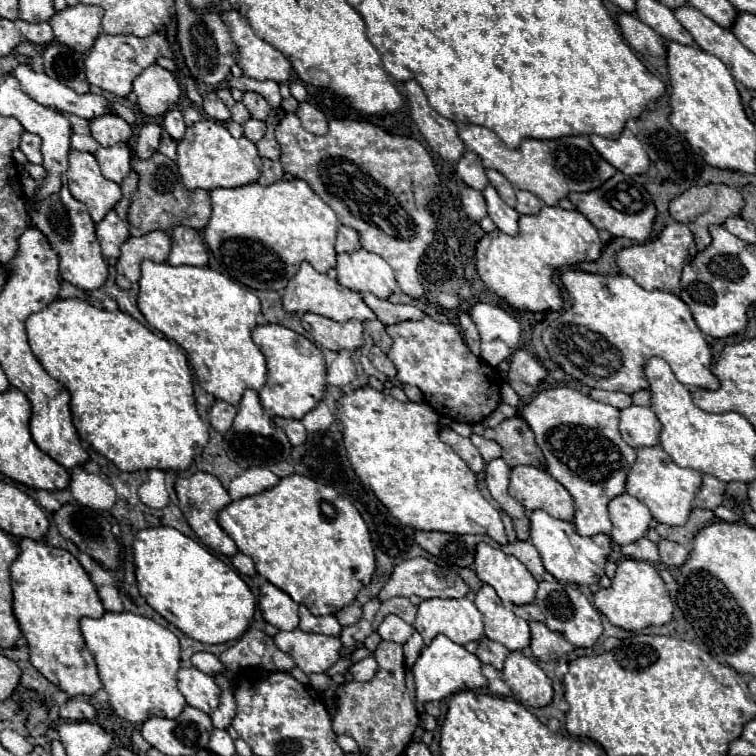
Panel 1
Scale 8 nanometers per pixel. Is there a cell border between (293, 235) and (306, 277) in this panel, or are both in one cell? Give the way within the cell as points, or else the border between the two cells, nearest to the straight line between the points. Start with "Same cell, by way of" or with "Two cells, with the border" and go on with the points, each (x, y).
Two cells, with the border (282, 295), (290, 279), (296, 275), (304, 261), (310, 263), (316, 271), (326, 274)

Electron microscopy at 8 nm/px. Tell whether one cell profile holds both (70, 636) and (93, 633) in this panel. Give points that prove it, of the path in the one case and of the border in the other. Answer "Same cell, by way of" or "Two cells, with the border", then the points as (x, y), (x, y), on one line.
Two cells, with the border (103, 688), (94, 656), (86, 647), (81, 632), (80, 619), (84, 617), (97, 619), (102, 617), (105, 612)

